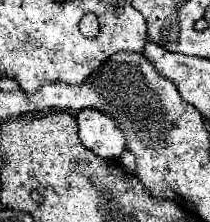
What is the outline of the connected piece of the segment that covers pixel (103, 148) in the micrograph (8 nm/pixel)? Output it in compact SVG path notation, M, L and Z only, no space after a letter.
M82 109L76 115L76 121L80 141L96 155L104 159L118 159L126 149L126 137L122 129L106 113L96 109Z

